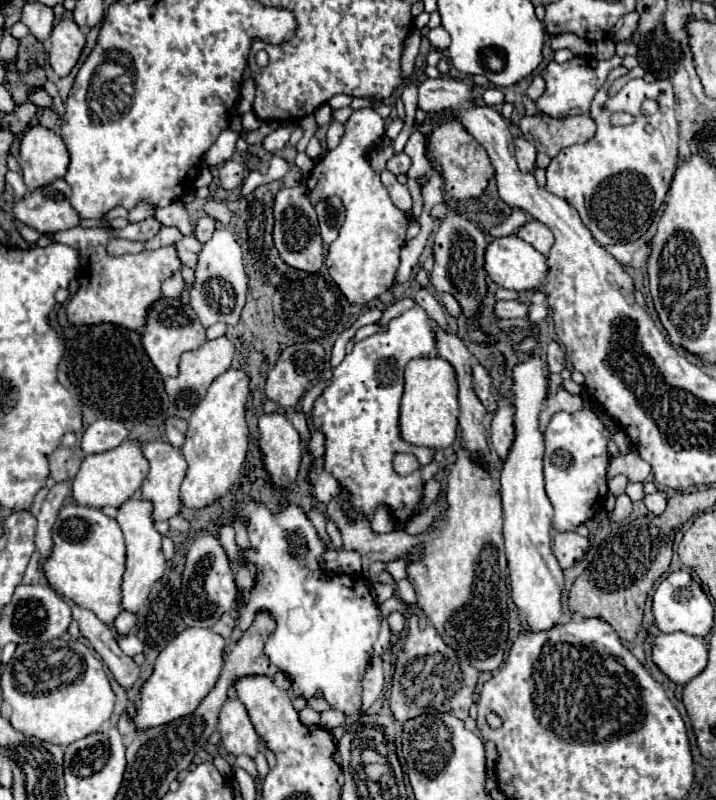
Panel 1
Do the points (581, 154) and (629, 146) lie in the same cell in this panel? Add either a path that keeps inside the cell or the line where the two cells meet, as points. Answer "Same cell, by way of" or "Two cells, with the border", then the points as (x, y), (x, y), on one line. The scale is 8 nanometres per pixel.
Same cell, by way of (618, 146)

